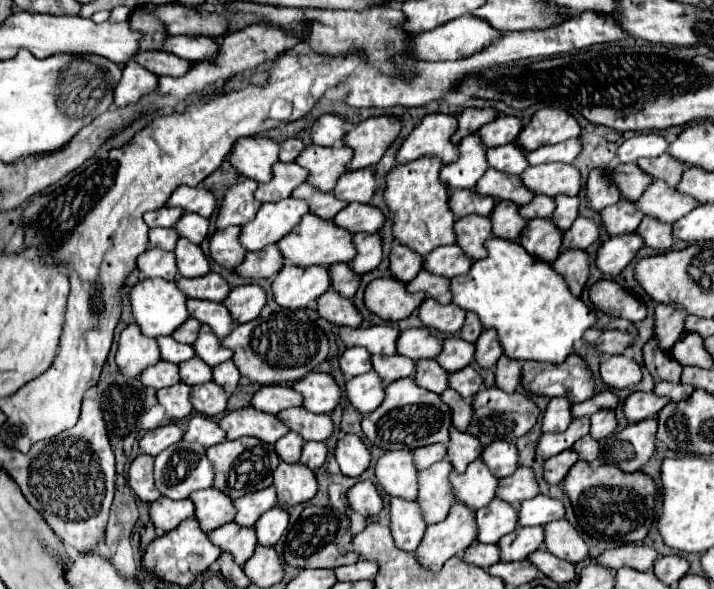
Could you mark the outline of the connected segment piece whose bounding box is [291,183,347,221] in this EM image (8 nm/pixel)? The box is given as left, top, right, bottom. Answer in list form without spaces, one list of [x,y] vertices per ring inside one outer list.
[[[309,183],[299,185],[299,187],[291,193],[291,197],[295,197],[295,199],[305,199],[305,201],[309,203],[309,213],[313,213],[313,215],[317,215],[317,217],[321,217],[321,219],[325,219],[325,221],[333,219],[343,207],[347,207],[347,203],[341,201],[341,199],[337,199],[333,193],[321,193],[321,191],[317,191],[317,189],[315,189],[313,185],[309,185]]]

